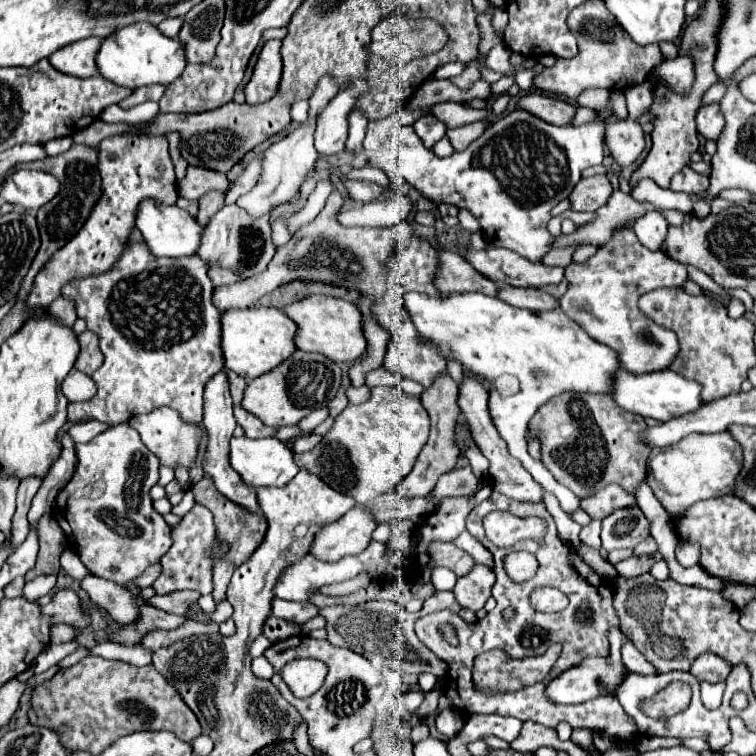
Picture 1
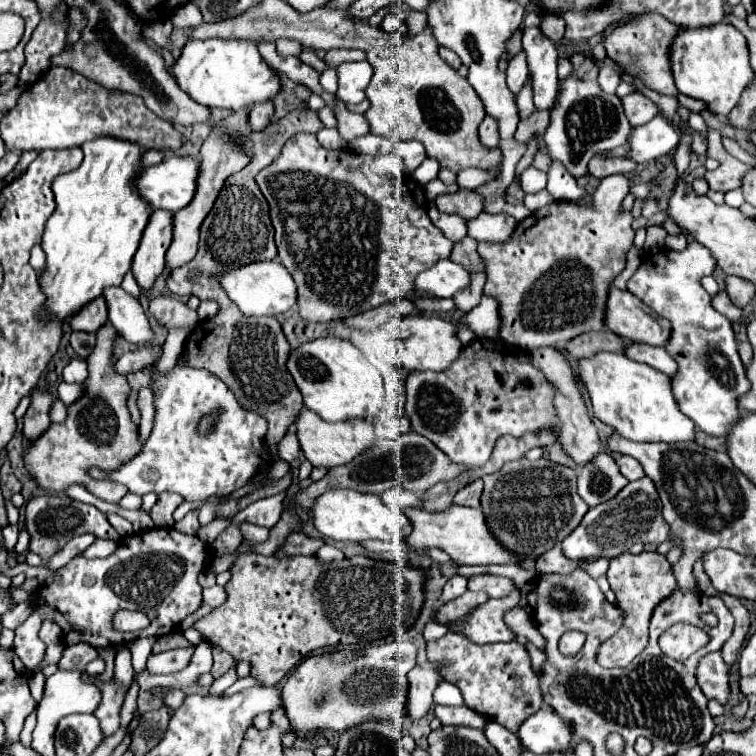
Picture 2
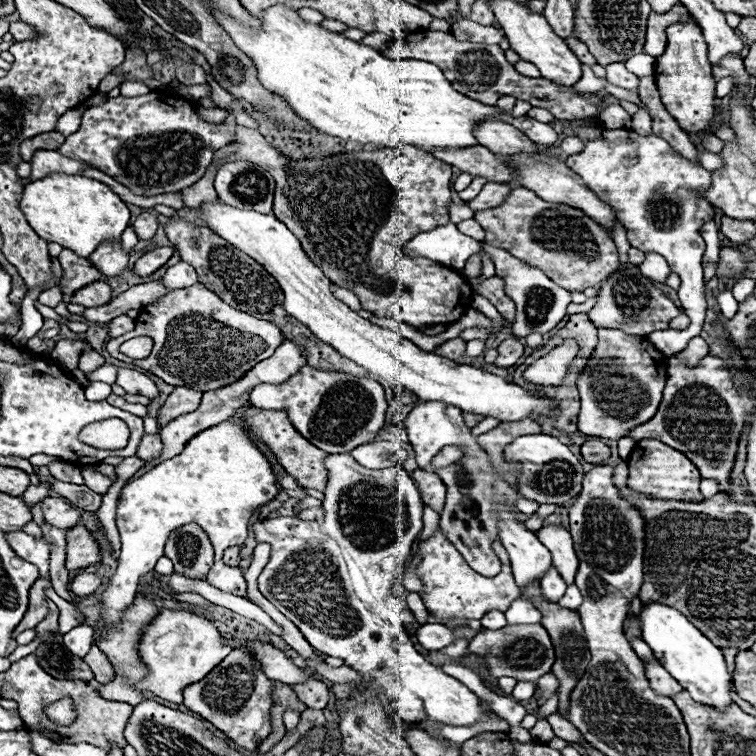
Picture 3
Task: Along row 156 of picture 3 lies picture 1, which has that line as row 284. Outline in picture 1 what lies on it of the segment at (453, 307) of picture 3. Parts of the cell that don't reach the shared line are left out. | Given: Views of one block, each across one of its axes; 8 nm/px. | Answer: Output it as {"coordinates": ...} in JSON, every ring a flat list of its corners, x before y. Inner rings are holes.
{"coordinates":[[338,190,332,192,322,212,312,222,300,226,296,234,290,238,290,242,276,250,274,258,270,260,268,268,262,274,254,276,254,280,216,286,212,302,220,312,252,308,264,294,270,294,272,290,294,280,322,282,330,286,358,290,364,298,374,302,370,308,374,320,386,332,390,332,384,366,428,388,434,382,434,378,442,370,446,370,446,360,442,358,442,354,434,344,430,342,422,344,416,326,412,324,412,320,408,320,410,314,404,306,404,294,408,292,424,292,428,296,440,294,438,288,434,286,434,278,438,272,438,258,436,258,438,254,428,240,414,234,412,224,408,224,406,220,388,228,342,226,336,220,342,206,344,206,344,194],[400,248,408,248,410,252,408,264,398,256]]}

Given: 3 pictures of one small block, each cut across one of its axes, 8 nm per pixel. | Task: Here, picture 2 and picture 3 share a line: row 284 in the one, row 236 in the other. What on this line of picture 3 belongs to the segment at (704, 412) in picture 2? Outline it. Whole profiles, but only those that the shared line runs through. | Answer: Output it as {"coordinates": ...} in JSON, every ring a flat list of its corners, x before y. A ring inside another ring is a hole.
{"coordinates":[[584,124,574,126,572,134,586,144,582,152,566,158,566,166,580,174,600,200,614,206,634,248,664,256,672,272,682,278,678,296,684,314,690,318,690,326,686,330,657,330,648,336,664,356,682,352,700,334,706,318,706,288,702,282,702,254,706,244,700,228,716,216,714,206,702,198,702,192,711,185,711,173,674,152,666,140,654,134,640,136,632,130,606,130]]}

